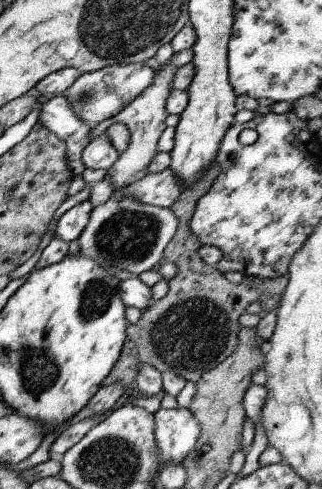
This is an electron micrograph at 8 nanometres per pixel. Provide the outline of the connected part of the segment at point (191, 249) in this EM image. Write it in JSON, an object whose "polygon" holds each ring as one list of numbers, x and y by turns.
{"polygon":[[211,161,210,165,202,172,202,175,170,206,172,213,177,219,177,230,164,248,163,258,169,261,172,268,176,268,173,278,168,280,168,291,163,298,156,300,150,307,141,310,140,317,136,323,128,324,126,328,125,342,120,350,119,358,113,363,109,374,102,380,101,385,108,385,112,382,120,382,126,395,134,394,133,380,139,365,151,365,160,373,177,373,186,381,195,382,203,373,219,364,227,355,230,354,239,327,237,318,241,316,245,308,251,302,259,302,262,306,262,313,278,307,280,296,286,285,286,277,274,279,247,278,239,284,231,284,222,274,212,265,205,264,198,257,200,242,191,234,188,224,192,217,196,202,203,196,203,193,211,186,212,180,218,175,218,164]]}

